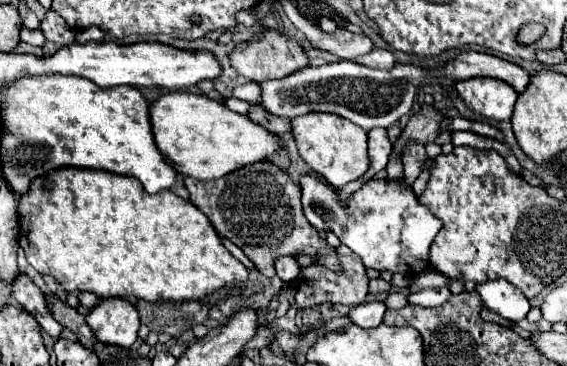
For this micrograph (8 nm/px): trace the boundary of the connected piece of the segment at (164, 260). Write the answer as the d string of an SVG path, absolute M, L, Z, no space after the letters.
M56 169L52 173L48 173L46 177L38 177L32 181L30 185L30 193L20 197L20 205L18 205L18 217L20 219L20 247L26 253L28 263L42 275L52 275L66 293L80 293L80 291L90 291L96 293L98 297L128 297L134 295L138 299L144 301L160 301L160 299L172 299L172 301L198 301L204 299L206 295L228 287L228 285L238 285L238 283L246 283L248 281L248 269L230 255L230 251L222 245L218 233L214 231L214 227L210 225L208 217L194 205L190 205L190 201L180 199L178 195L174 195L172 191L162 191L156 195L150 195L144 191L142 183L134 177L124 177L124 175L114 175L108 171L96 171L96 169Z

